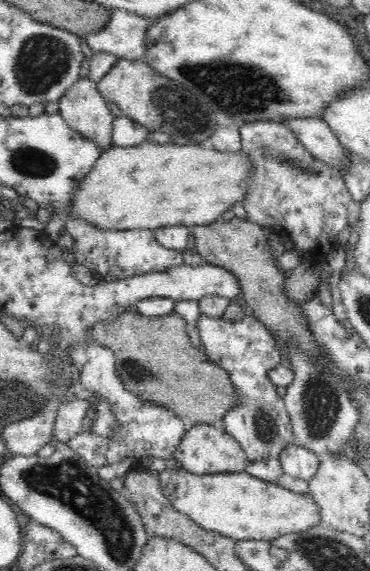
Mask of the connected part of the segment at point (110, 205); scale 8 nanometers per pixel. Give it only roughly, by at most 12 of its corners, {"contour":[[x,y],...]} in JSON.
{"contour":[[113,146],[71,218],[207,225],[257,176],[243,151]]}

